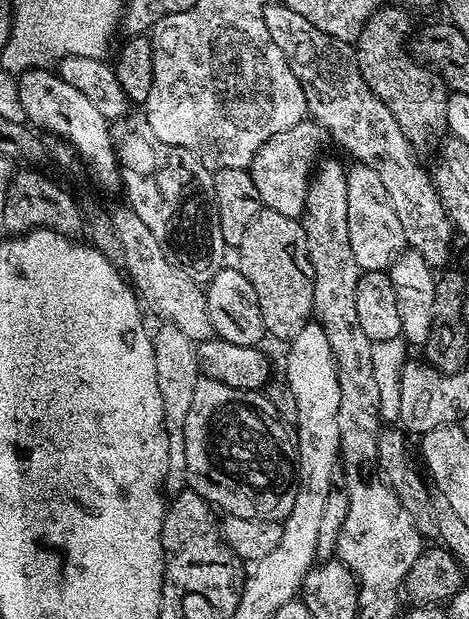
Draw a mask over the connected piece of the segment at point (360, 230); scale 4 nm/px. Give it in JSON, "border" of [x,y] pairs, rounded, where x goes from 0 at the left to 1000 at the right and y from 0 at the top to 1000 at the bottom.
{"border":[[[751,265],[740,270],[742,296],[738,297],[738,342],[742,344],[742,360],[746,362],[746,401],[755,405],[755,420],[763,420],[770,438],[814,436],[825,438],[836,425],[864,409],[870,391],[857,355],[849,355],[849,342],[836,328],[832,310],[823,297],[814,294],[814,284],[797,278],[797,271]]]}

